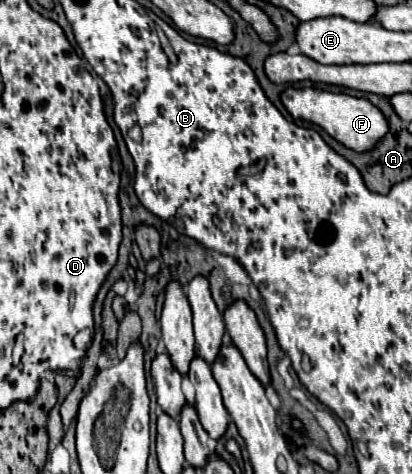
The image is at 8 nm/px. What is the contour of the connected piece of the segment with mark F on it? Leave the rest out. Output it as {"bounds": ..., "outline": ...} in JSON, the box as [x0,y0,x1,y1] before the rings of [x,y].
{"bounds":[281,88,389,152],"outline":[[[287,88],[281,94],[281,102],[295,120],[305,120],[305,122],[317,124],[331,138],[335,138],[337,142],[341,142],[343,146],[347,146],[355,152],[367,152],[367,150],[375,148],[375,144],[379,140],[383,140],[383,136],[389,132],[387,118],[367,98],[355,98],[349,94],[325,92],[325,90],[315,90],[315,88],[301,88],[301,90]]]}

